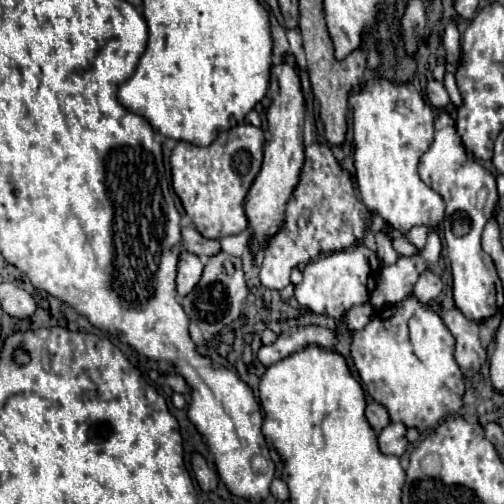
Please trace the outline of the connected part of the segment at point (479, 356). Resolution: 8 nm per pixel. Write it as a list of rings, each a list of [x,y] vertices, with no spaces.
[[[458,308],[440,310],[440,318],[456,338],[458,366],[464,370],[480,370],[486,364],[486,348],[478,338],[480,324],[474,320],[468,320]]]

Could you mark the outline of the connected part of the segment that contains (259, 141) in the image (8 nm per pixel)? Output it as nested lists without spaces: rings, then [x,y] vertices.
[[[238,124],[222,132],[210,146],[178,142],[170,156],[172,186],[182,200],[186,214],[204,238],[240,234],[248,226],[244,200],[262,166],[264,134],[252,124]]]

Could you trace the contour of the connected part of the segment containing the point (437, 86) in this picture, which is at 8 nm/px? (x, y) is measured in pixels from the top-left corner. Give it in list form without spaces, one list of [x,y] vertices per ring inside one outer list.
[[[434,78],[428,80],[428,84],[426,84],[426,96],[432,102],[432,106],[436,106],[436,108],[444,108],[450,102],[444,84],[438,82],[438,80],[434,80]]]

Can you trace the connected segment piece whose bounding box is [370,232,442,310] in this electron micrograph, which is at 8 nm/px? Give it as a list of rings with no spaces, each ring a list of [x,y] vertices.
[[[434,232],[428,236],[424,250],[420,250],[416,256],[400,256],[396,264],[384,268],[378,286],[370,298],[372,306],[380,310],[388,304],[398,304],[400,300],[404,300],[410,294],[416,280],[420,278],[420,272],[430,270],[438,262],[440,250],[440,238],[438,232]]]

